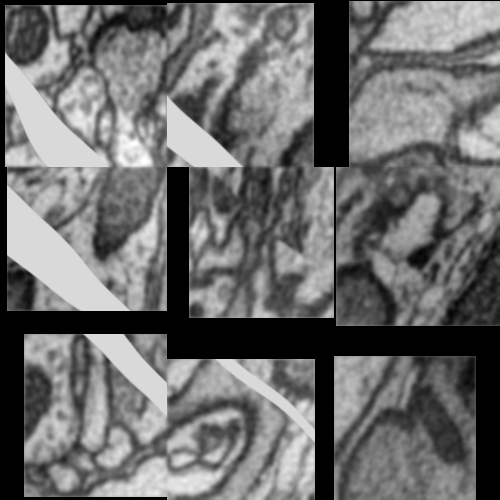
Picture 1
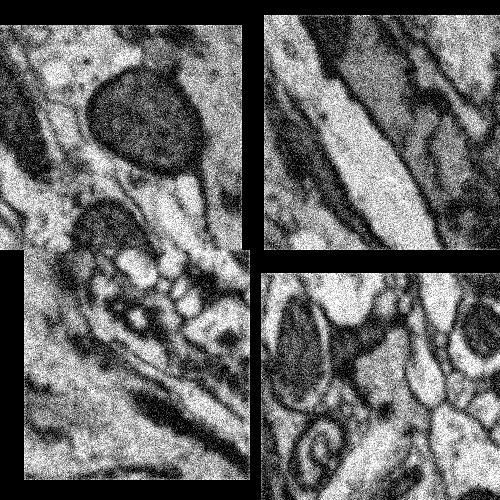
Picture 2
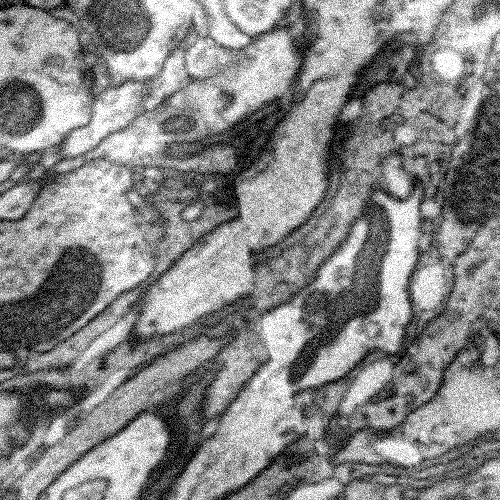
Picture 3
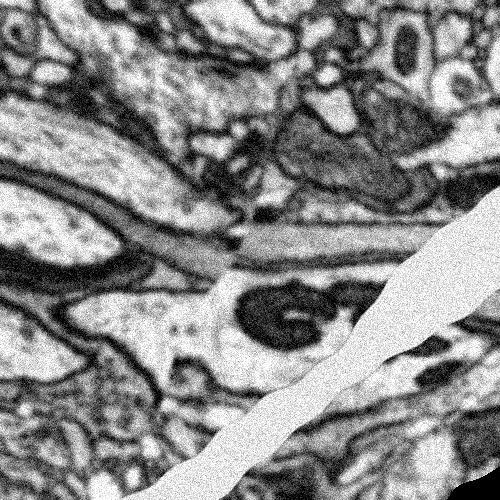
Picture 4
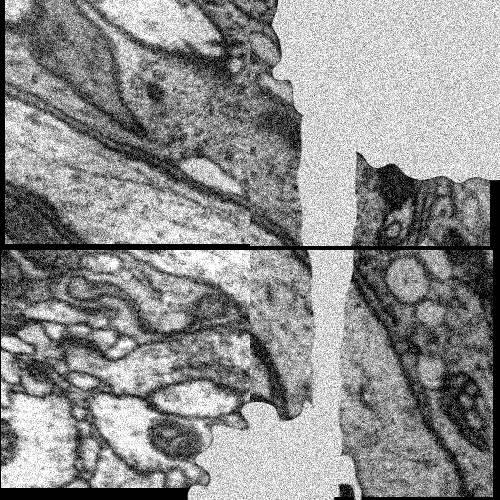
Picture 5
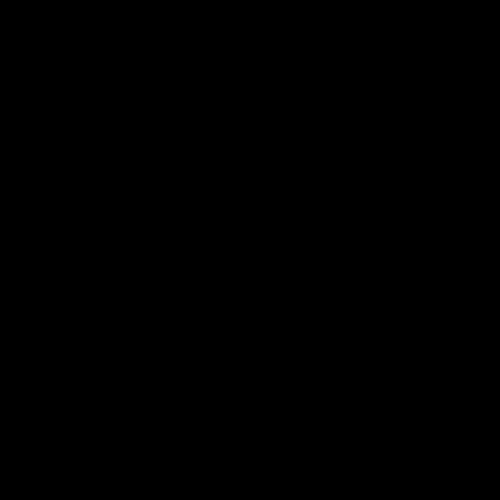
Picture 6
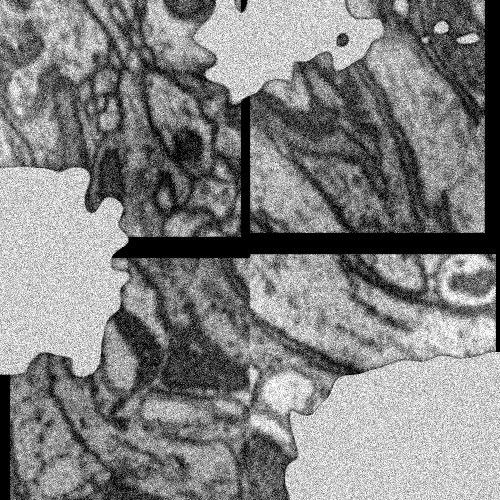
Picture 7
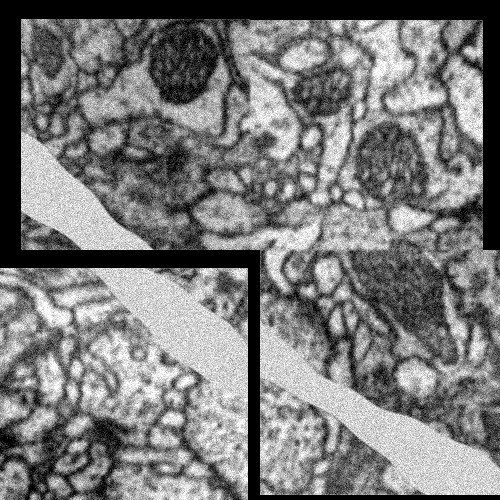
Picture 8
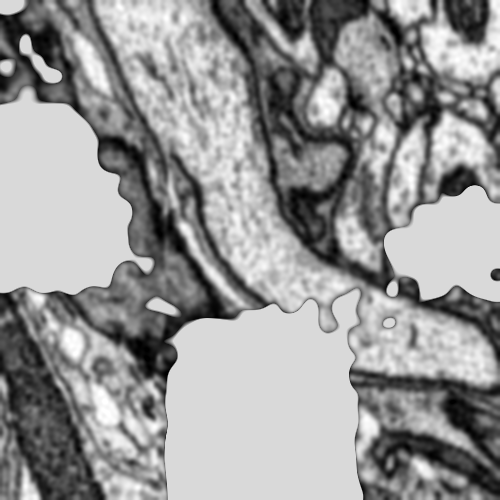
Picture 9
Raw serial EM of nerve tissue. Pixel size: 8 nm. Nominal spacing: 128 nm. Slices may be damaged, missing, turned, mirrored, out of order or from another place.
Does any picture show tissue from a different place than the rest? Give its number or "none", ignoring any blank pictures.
8

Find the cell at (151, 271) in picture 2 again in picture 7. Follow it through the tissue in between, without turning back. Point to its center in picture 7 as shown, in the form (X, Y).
(183, 225)

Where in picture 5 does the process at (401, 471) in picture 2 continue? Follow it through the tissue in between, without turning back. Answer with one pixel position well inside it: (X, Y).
(89, 383)

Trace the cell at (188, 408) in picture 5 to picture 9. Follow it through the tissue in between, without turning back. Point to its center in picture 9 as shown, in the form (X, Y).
(405, 176)

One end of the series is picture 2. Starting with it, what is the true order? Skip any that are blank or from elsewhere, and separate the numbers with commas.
2, 1, 9, 5, 7, 3, 4

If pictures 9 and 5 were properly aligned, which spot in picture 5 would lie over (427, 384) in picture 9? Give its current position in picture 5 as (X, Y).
(415, 427)

